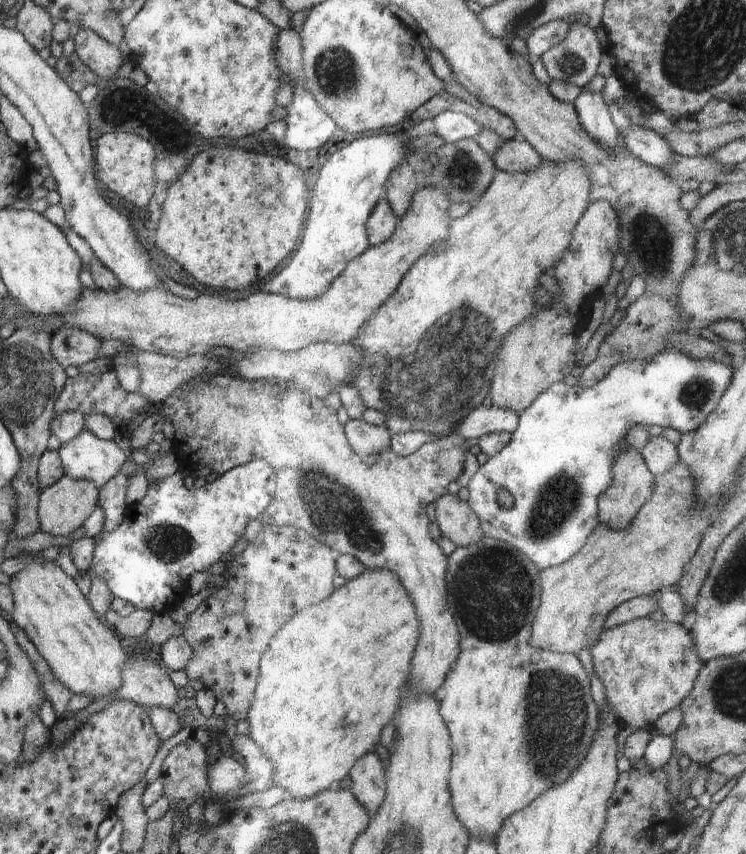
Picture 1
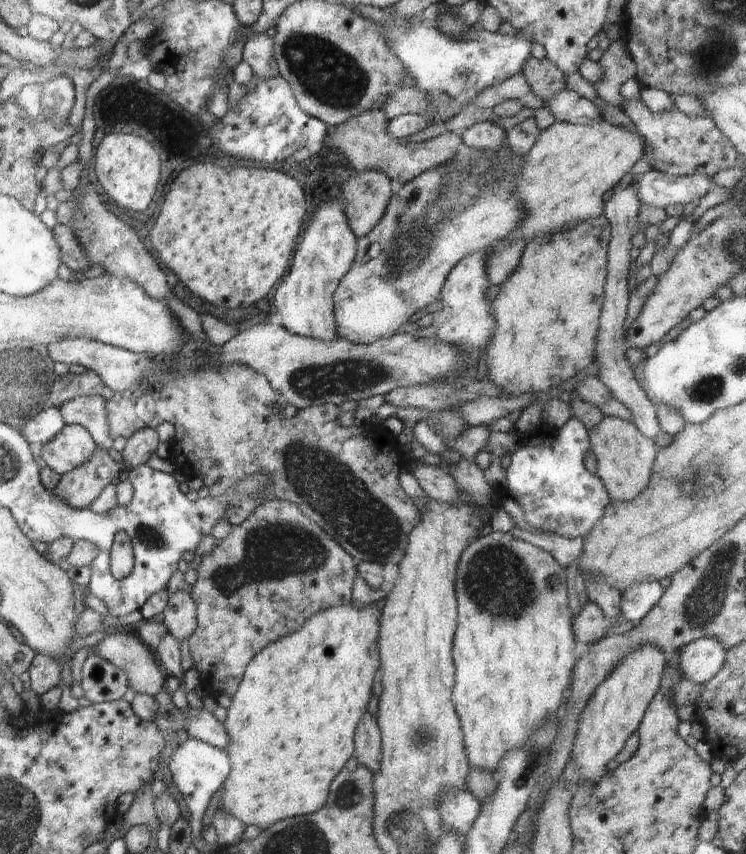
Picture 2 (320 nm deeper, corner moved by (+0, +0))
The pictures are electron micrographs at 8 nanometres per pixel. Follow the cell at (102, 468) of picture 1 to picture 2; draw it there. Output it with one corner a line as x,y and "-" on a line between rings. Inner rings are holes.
66,425
60,434
42,445
40,456
59,475
68,474
88,462
98,448
92,435
82,425

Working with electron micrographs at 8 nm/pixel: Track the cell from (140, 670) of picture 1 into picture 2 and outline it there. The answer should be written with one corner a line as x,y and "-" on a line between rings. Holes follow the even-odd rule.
120,628
112,629
93,651
126,672
130,694
146,693
154,697
160,689
166,687
166,679
160,671
160,666
156,664
148,652
148,646
143,641
138,640
134,632
122,631

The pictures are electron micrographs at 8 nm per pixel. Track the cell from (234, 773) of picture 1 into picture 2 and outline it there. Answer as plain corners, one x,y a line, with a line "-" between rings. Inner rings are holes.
188,737
183,743
169,750
169,755
170,760
167,766
171,774
169,780
176,785
184,797
187,808
192,812
191,827
196,832
203,830
202,817
208,804
210,804
210,799
224,787
225,780
229,778
232,772
232,761
229,759
229,753
210,743

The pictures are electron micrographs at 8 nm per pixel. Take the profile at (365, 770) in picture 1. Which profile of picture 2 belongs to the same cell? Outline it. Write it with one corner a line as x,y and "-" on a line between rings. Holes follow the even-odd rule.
366,710
355,728
355,751
358,764
366,766
372,772
378,772
382,756
381,730
377,718
372,717

